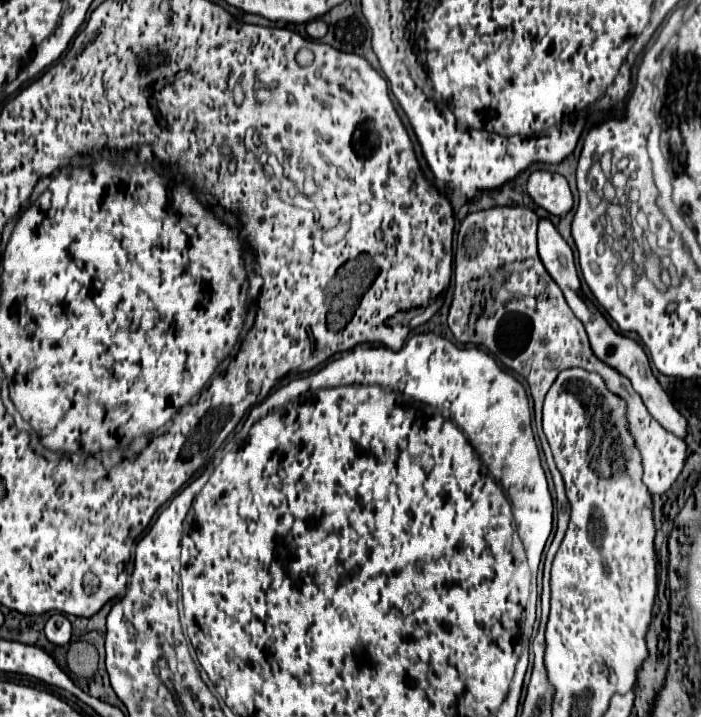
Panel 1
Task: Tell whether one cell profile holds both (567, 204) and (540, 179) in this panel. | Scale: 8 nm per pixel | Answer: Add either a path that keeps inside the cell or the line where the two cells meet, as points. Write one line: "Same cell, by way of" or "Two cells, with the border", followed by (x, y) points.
Same cell, by way of (559, 186)

